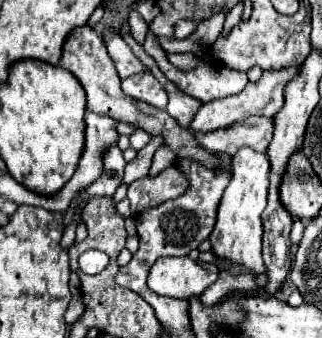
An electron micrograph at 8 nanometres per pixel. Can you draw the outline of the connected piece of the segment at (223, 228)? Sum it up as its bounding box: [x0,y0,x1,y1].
[199,147,271,307]

